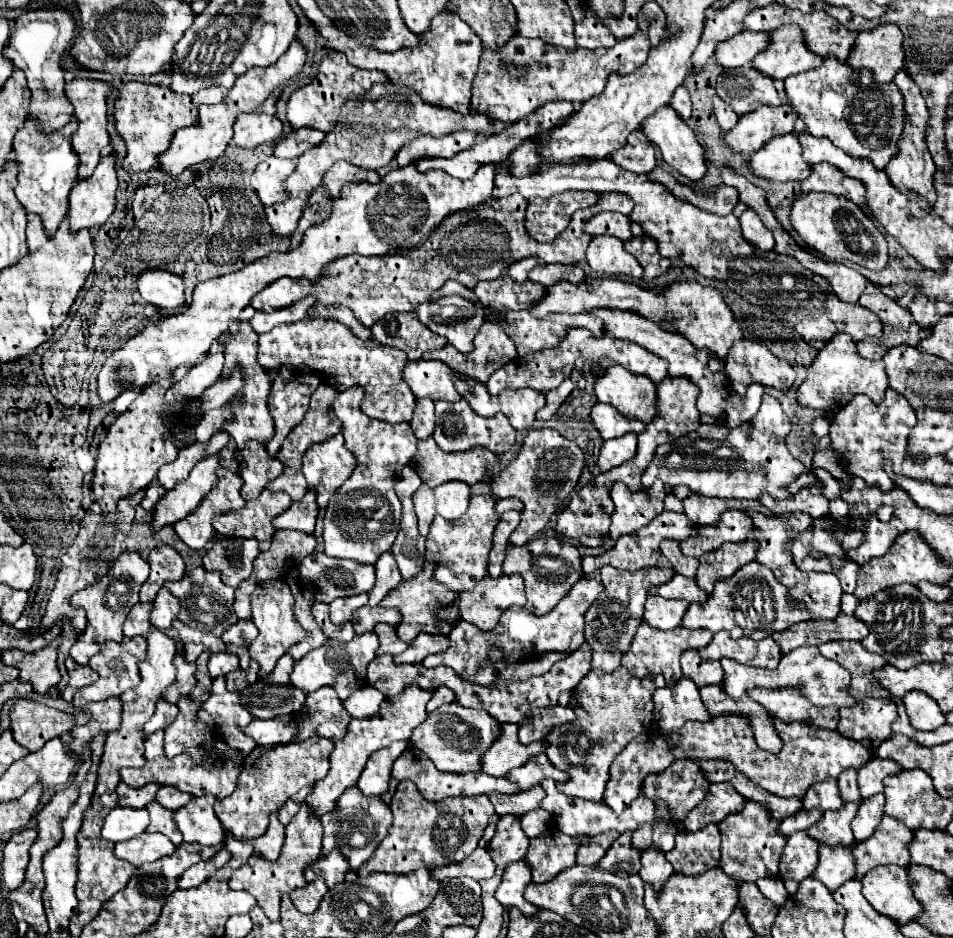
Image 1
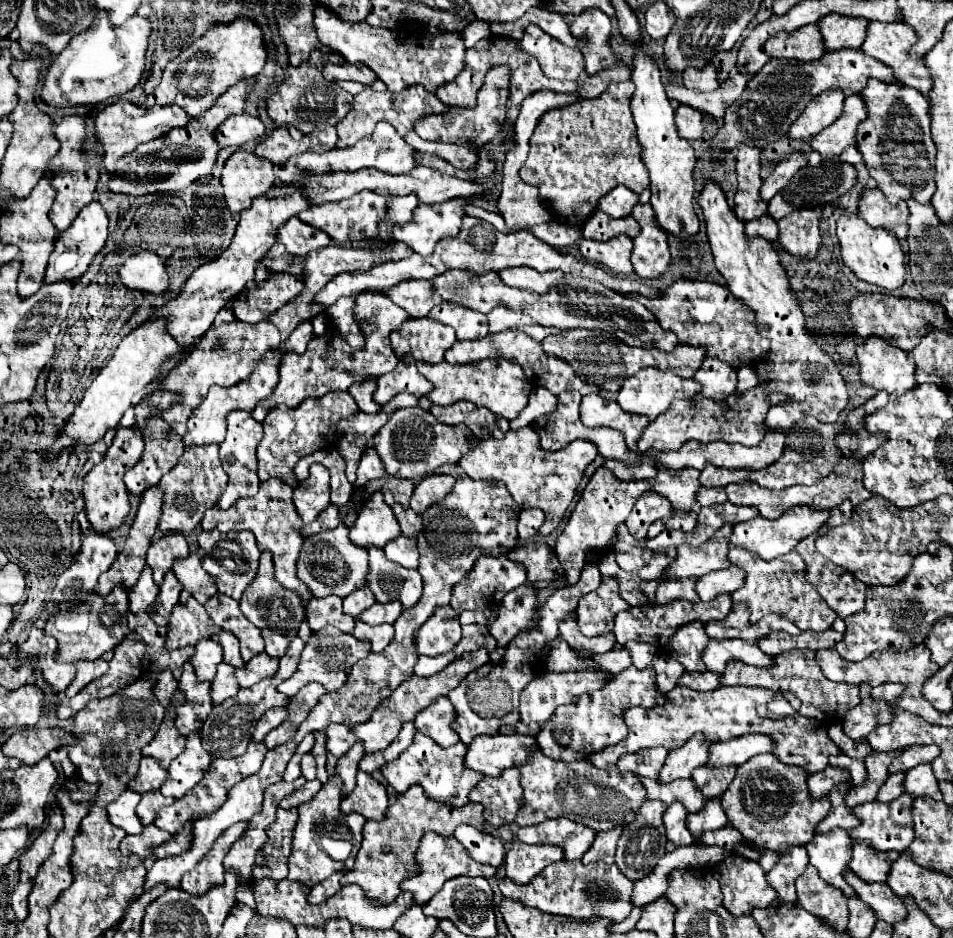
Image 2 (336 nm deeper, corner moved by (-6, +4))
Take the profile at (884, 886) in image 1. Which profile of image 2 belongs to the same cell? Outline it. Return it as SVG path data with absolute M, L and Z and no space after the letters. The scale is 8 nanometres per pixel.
M853 843L853 859L851 859L851 871L867 881L867 883L885 883L891 871L891 865L897 861L897 851L885 851L885 853L871 853L867 845L855 845Z

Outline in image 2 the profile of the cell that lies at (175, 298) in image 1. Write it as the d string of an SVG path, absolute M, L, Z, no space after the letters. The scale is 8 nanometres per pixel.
M141 251L129 257L119 267L119 279L123 285L141 293L165 295L169 291L169 275L165 263L151 251Z

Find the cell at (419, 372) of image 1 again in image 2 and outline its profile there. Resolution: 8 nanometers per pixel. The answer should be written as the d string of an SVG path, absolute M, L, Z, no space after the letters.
M403 355L391 373L377 379L375 401L385 405L401 391L411 393L415 397L423 397L423 395L431 393L431 389L433 389L433 385L417 371L415 359L411 355Z

